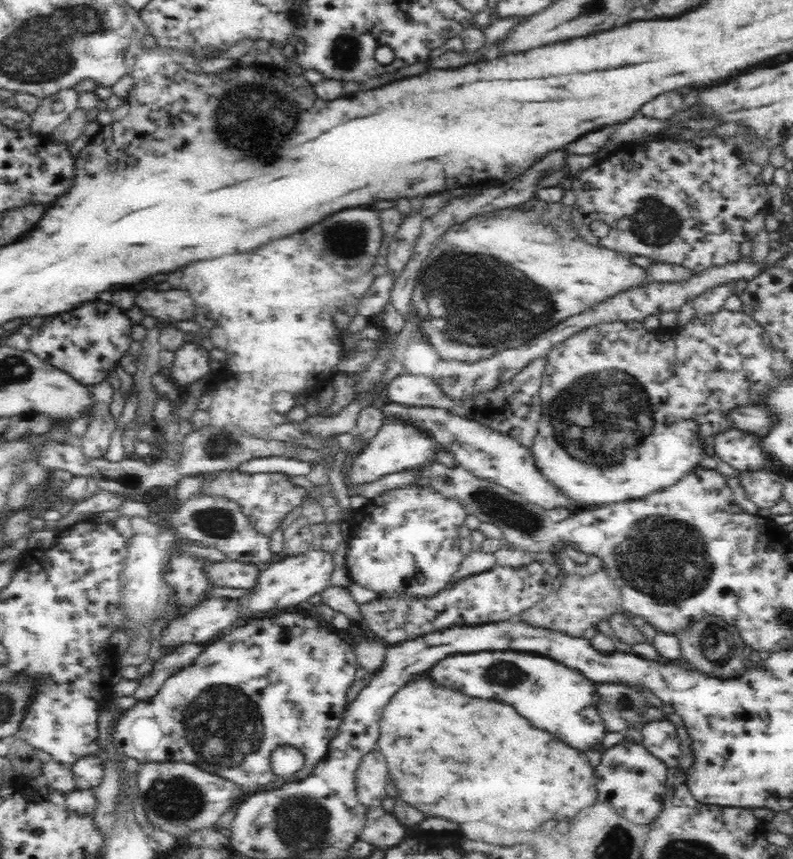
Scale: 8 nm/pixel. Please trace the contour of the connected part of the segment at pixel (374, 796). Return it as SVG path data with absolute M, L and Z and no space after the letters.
M379 750L363 757L355 776L358 800L366 808L372 805L380 806L380 800L391 793L386 760Z

